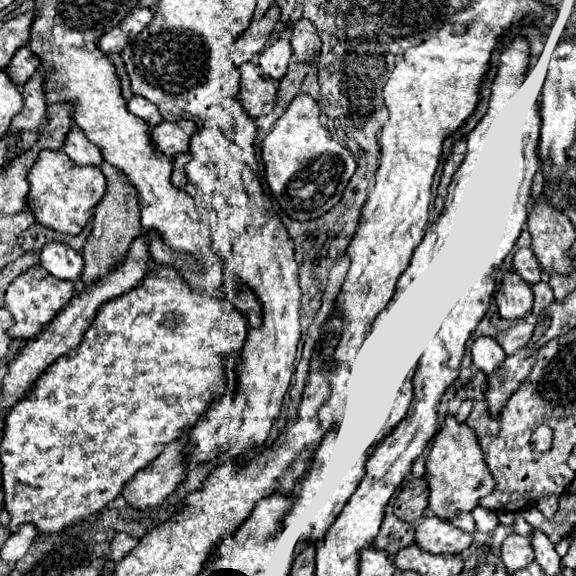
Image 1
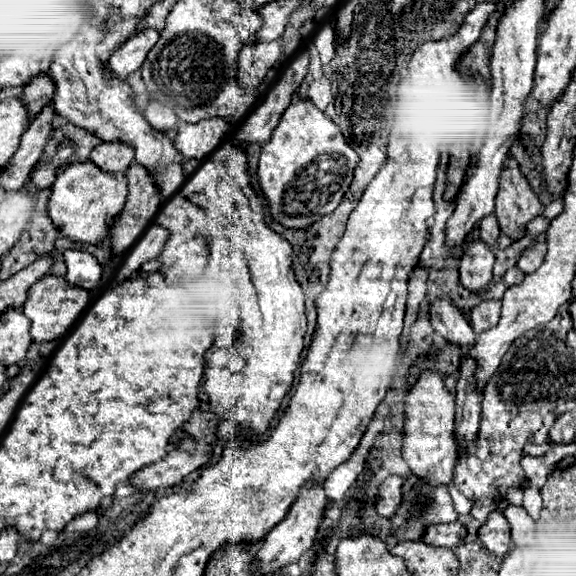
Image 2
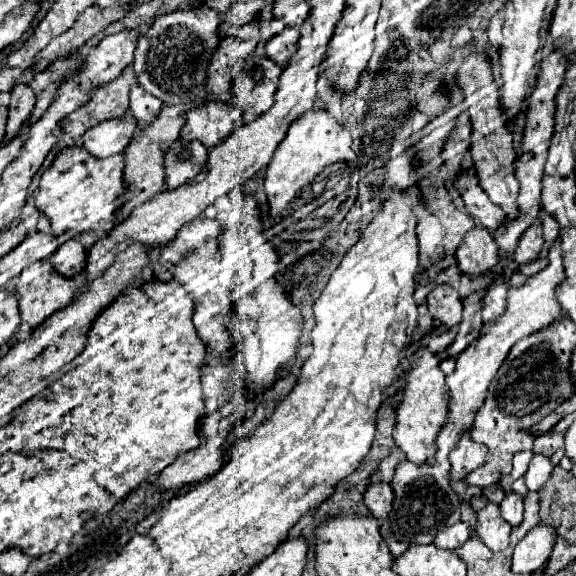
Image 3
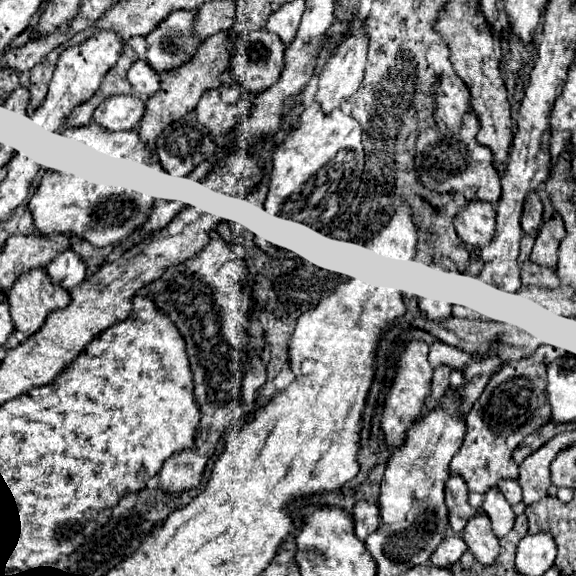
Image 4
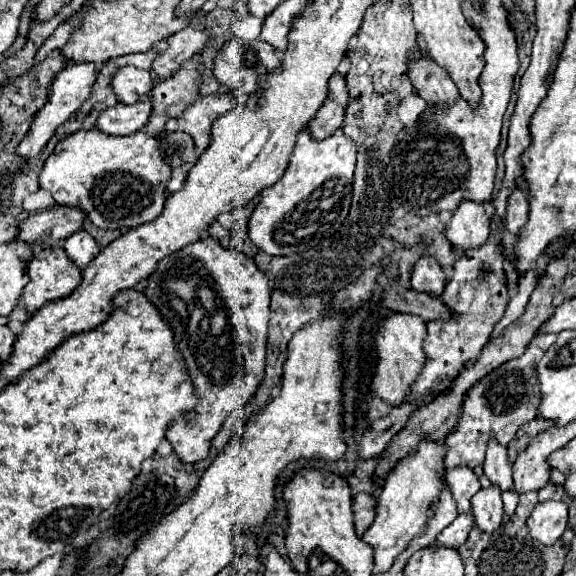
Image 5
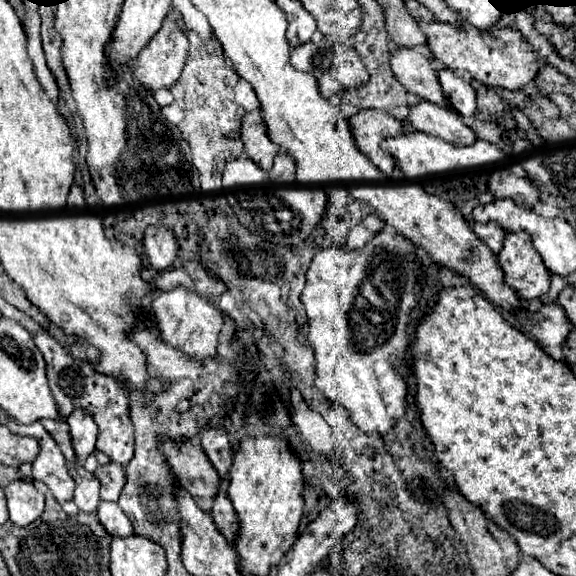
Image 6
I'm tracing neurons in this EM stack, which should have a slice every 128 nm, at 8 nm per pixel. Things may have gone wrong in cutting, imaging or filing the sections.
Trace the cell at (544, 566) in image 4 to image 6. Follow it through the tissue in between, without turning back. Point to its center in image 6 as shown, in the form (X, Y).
(25, 504)

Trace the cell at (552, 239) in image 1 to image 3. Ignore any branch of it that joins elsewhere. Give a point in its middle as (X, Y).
(491, 148)

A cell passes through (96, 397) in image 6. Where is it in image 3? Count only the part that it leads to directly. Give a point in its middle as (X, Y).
(535, 380)

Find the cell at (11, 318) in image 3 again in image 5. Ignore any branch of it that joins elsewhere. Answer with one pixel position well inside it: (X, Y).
(1, 280)

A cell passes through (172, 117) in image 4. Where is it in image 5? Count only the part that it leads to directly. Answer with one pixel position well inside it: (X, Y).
(170, 98)

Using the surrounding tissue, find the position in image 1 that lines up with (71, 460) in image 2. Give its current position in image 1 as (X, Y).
(73, 464)

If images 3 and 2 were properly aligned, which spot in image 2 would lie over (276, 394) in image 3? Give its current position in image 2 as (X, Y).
(268, 388)

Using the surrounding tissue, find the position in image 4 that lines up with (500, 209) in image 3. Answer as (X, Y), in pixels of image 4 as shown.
(505, 195)

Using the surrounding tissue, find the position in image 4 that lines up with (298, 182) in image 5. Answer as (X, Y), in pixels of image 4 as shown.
(304, 166)

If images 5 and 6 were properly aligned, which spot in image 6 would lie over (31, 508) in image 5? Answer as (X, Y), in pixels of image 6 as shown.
(543, 501)

